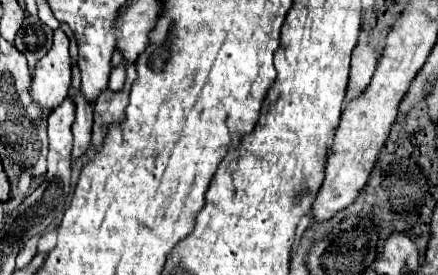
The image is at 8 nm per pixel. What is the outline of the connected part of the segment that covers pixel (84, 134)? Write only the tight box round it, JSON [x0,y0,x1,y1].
[71,92,93,164]

